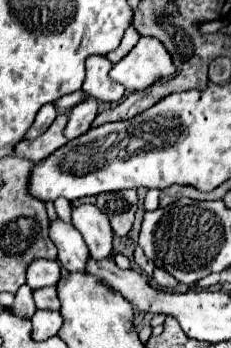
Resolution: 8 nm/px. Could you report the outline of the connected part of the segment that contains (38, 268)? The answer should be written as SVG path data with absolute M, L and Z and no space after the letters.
M37 259L29 265L27 269L27 285L31 289L39 287L49 287L59 283L59 261L49 261L49 259Z

